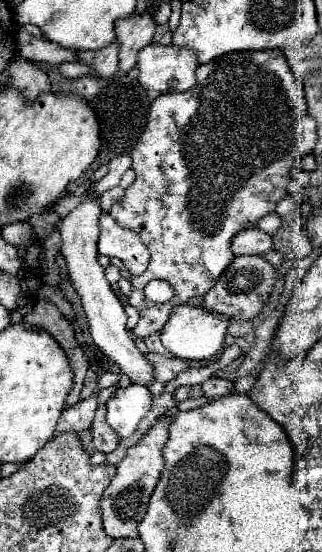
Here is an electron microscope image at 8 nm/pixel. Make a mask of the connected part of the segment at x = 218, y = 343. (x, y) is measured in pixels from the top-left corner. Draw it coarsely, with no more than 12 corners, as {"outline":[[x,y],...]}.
{"outline":[[174,307],[160,331],[174,357],[206,361],[224,349],[228,319]]}

